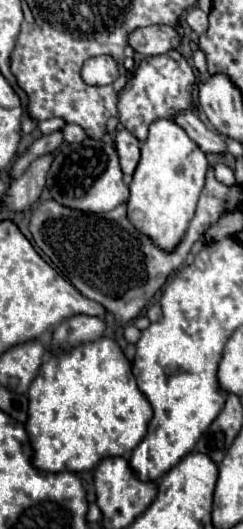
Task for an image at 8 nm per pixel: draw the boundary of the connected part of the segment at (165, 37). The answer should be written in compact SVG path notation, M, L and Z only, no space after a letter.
M149 25L149 27L135 29L129 35L127 43L135 53L147 57L151 53L165 53L175 49L179 45L179 35L169 25Z

